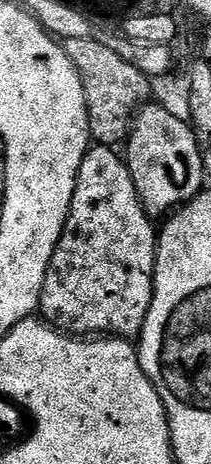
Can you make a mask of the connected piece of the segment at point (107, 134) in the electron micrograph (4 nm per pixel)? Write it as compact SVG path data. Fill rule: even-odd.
M65 40L64 46L66 56L70 58L82 78L93 142L98 145L121 144L129 136L135 114L139 110L138 99L146 101L151 98L151 80L140 69L95 40Z

